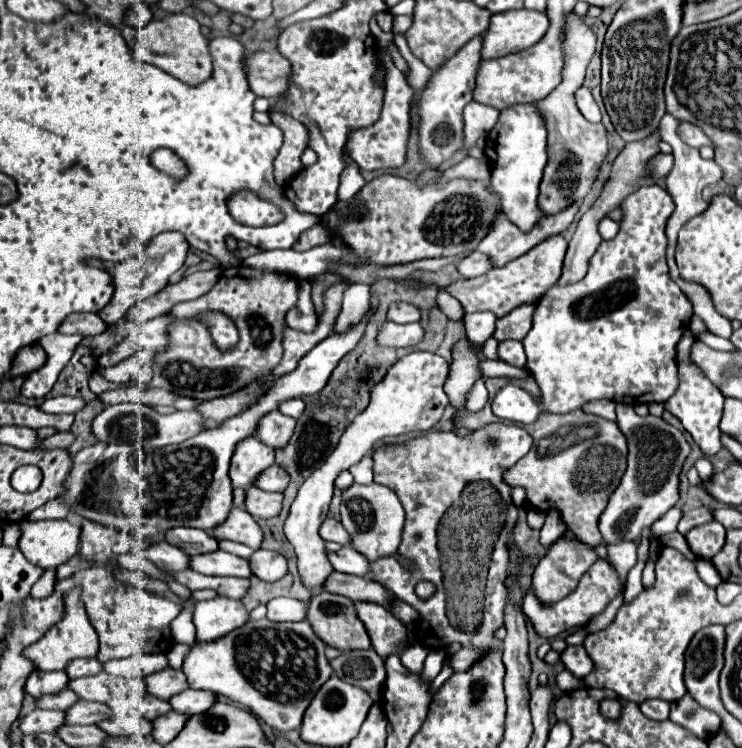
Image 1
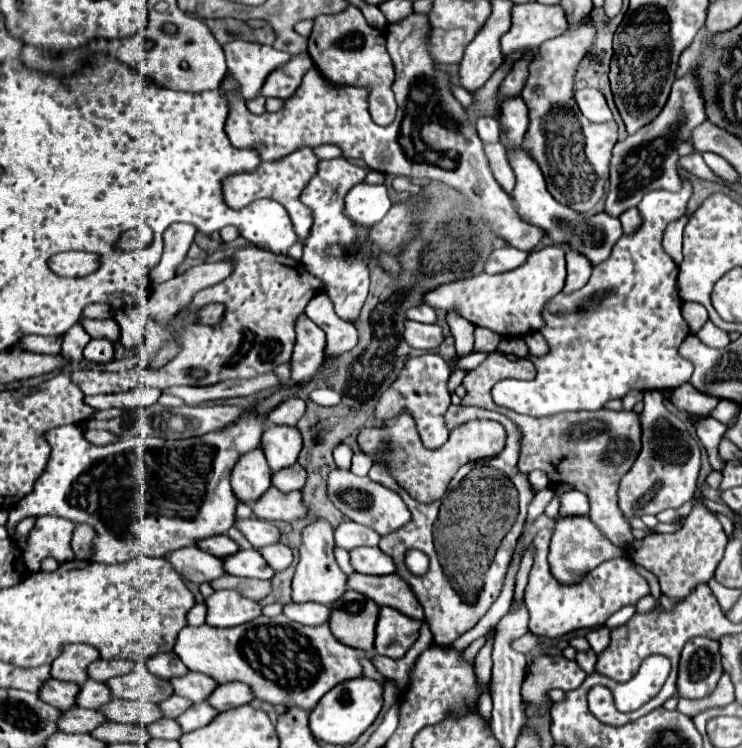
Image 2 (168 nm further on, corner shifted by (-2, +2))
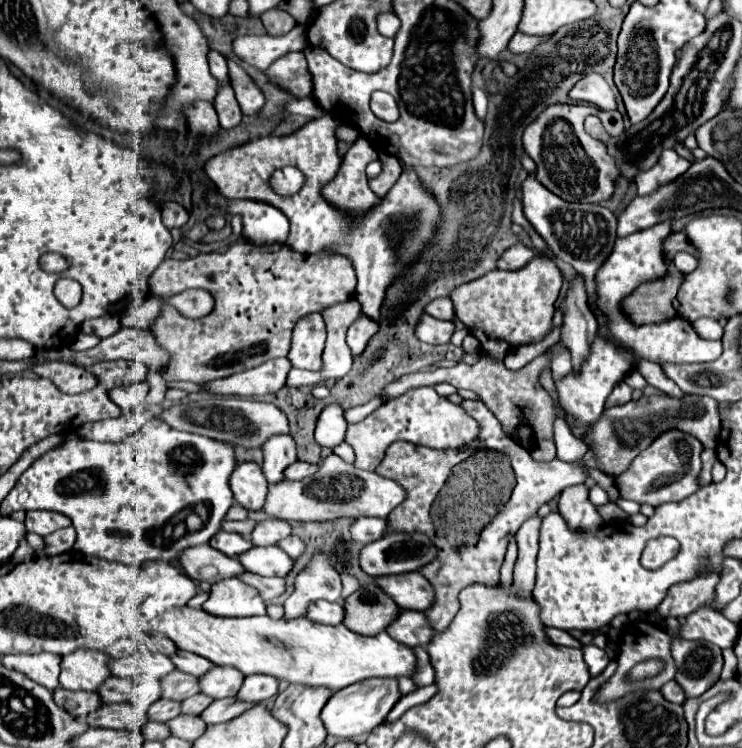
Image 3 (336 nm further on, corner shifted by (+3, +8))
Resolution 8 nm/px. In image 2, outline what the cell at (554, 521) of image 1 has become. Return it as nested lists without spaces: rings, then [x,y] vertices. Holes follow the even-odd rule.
[[[568,492],[560,496],[560,516],[564,514],[588,514],[590,512],[590,504],[588,504],[588,496],[582,492]]]

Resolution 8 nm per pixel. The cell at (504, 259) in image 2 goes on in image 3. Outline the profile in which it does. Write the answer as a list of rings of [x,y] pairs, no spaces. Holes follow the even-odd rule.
[[[515,244],[511,248],[507,248],[507,252],[503,252],[503,256],[499,256],[497,260],[497,268],[501,270],[519,270],[523,268],[531,258],[535,256],[535,252],[523,244]]]

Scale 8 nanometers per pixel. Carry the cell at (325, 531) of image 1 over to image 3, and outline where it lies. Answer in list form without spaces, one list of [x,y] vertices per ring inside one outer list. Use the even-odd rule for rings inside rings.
[[[357,518],[351,524],[351,538],[359,544],[369,544],[375,542],[383,536],[387,528],[387,520],[381,518]]]

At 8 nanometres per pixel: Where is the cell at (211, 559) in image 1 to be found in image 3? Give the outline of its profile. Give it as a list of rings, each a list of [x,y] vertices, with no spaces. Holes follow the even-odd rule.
[[[255,546],[243,552],[239,556],[239,562],[243,564],[245,570],[259,576],[285,576],[293,566],[293,560],[281,548],[275,546],[267,546],[267,548]]]

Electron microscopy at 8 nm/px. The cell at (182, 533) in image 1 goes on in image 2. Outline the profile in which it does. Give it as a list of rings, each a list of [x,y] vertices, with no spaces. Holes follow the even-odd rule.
[[[212,536],[212,538],[206,538],[204,542],[198,542],[198,546],[220,558],[226,558],[226,556],[232,556],[238,552],[238,544],[234,540],[230,540],[228,536]]]

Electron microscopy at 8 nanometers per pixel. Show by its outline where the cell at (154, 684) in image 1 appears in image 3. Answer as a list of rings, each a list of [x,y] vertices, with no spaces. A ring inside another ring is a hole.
[[[211,668],[207,676],[199,676],[199,690],[211,698],[235,696],[243,682],[243,674],[235,668]]]

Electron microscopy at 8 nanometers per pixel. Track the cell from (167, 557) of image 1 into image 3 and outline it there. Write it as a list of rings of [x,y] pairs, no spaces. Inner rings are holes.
[[[209,544],[185,548],[179,554],[179,562],[181,562],[181,568],[185,570],[185,574],[195,582],[205,580],[209,584],[215,584],[219,580],[233,578],[233,576],[245,572],[237,558],[229,558],[223,552],[211,548]]]

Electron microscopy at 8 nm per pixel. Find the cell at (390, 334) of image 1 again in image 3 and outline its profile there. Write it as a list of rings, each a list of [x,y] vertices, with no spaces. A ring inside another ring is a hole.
[[[427,314],[419,316],[419,324],[415,326],[415,336],[427,344],[447,344],[455,326],[453,322],[437,320]]]

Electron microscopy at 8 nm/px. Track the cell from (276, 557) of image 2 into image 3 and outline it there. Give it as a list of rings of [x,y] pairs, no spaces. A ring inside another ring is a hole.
[[[289,536],[289,538],[281,540],[277,546],[283,548],[283,552],[287,552],[287,556],[291,556],[291,558],[297,558],[303,552],[303,548],[305,548],[301,538],[297,538],[297,536]]]

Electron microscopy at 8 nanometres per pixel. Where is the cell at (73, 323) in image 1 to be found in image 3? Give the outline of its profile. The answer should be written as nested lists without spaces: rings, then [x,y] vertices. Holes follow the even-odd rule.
[[[99,316],[99,318],[85,320],[81,324],[81,332],[83,334],[95,334],[99,338],[107,338],[107,336],[115,334],[119,328],[121,328],[119,316]]]

